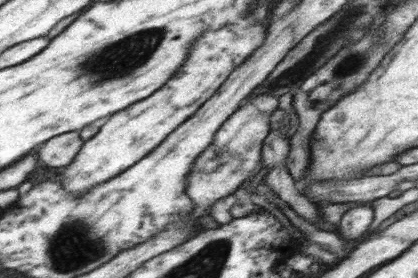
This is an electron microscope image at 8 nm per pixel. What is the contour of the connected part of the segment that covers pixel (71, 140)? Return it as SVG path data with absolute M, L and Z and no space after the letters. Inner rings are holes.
M80 132L62 134L62 136L52 138L48 146L40 148L40 158L47 166L62 170L74 161L82 146L84 146L84 140L80 138Z

